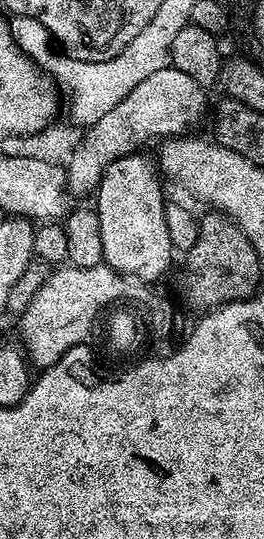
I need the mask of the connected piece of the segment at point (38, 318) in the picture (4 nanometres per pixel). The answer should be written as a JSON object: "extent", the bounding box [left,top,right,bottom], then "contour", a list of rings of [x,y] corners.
{"extent":[19,264,145,368],"contour":[[[71,264],[53,269],[48,279],[38,288],[38,296],[19,315],[20,336],[27,361],[36,368],[53,366],[70,348],[86,343],[88,322],[96,314],[100,302],[116,298],[116,294],[140,294],[145,283],[127,275],[120,274],[106,264],[94,268],[82,268]]]}

